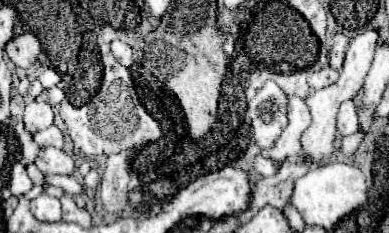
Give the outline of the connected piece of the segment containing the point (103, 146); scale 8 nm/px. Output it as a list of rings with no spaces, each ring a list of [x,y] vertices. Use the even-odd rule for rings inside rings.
[[[108,43],[100,45],[100,55],[104,73],[98,93],[80,107],[72,105],[68,99],[60,103],[60,117],[66,125],[66,135],[72,141],[72,145],[88,157],[100,157],[120,153],[124,149],[130,150],[130,147],[144,145],[150,141],[158,141],[162,137],[160,125],[150,117],[150,113],[140,103],[134,83],[130,79],[130,71],[114,59]]]

